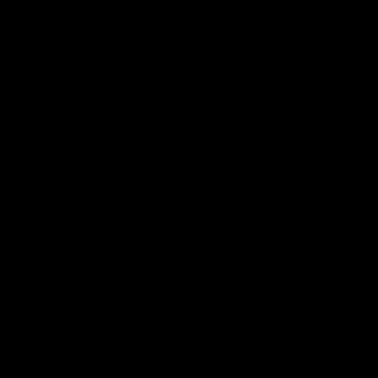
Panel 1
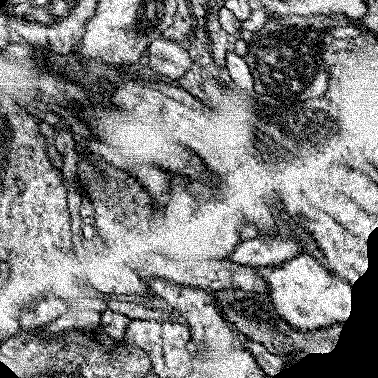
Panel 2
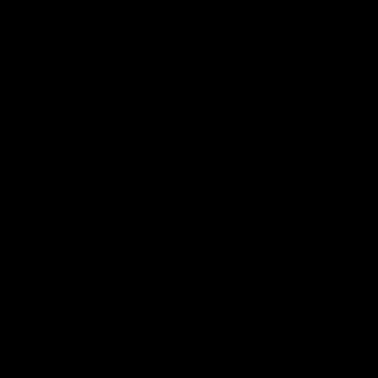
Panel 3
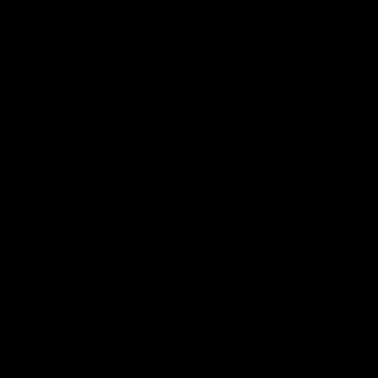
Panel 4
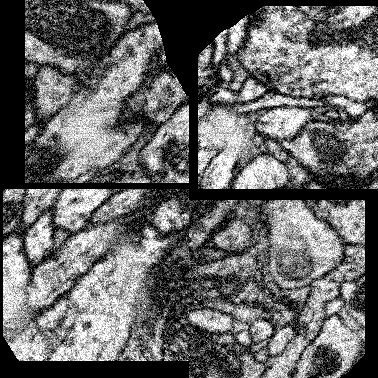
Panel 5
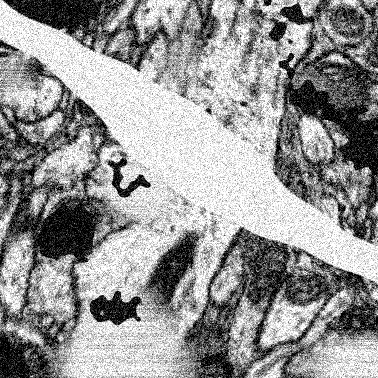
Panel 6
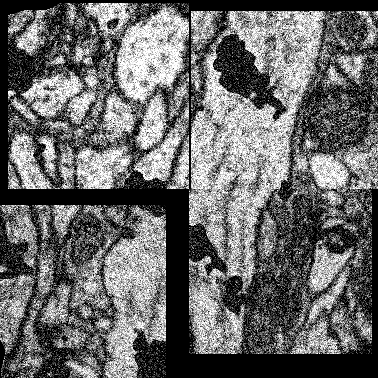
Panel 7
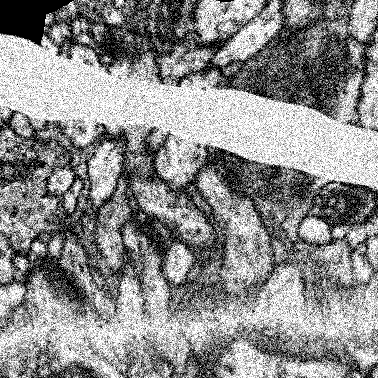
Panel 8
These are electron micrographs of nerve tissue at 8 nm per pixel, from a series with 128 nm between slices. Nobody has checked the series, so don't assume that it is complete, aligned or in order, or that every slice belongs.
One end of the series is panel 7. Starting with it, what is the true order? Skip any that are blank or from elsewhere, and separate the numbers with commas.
7, 6, 5, 2, 8

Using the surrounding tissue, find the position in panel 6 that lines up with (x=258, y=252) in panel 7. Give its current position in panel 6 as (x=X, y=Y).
(x=212, y=299)

